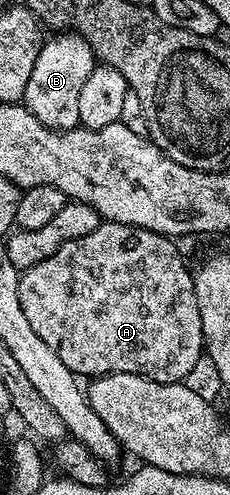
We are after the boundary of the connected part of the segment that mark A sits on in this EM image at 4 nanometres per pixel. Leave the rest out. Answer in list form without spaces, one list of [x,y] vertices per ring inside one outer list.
[[[102,222],[95,230],[91,230],[91,234],[83,234],[83,238],[75,238],[59,246],[59,250],[51,254],[51,258],[43,258],[43,262],[26,268],[20,273],[19,303],[23,305],[23,315],[27,318],[31,330],[35,330],[35,334],[39,334],[39,338],[43,338],[43,342],[47,342],[47,346],[51,346],[51,350],[59,354],[63,366],[67,366],[67,370],[71,370],[78,378],[96,378],[112,372],[139,374],[155,382],[167,382],[168,384],[176,384],[189,378],[185,376],[191,375],[193,367],[203,360],[205,339],[199,318],[199,302],[195,298],[193,289],[193,272],[185,265],[180,250],[173,244],[176,243],[170,237],[160,236],[159,233],[151,230],[143,230],[126,224]]]

